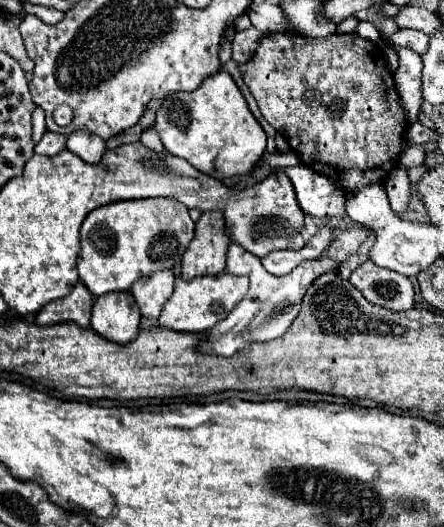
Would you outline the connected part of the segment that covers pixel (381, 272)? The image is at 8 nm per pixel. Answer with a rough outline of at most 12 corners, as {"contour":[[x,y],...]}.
{"contour":[[359,265],[349,279],[367,301],[413,307],[409,277]]}

